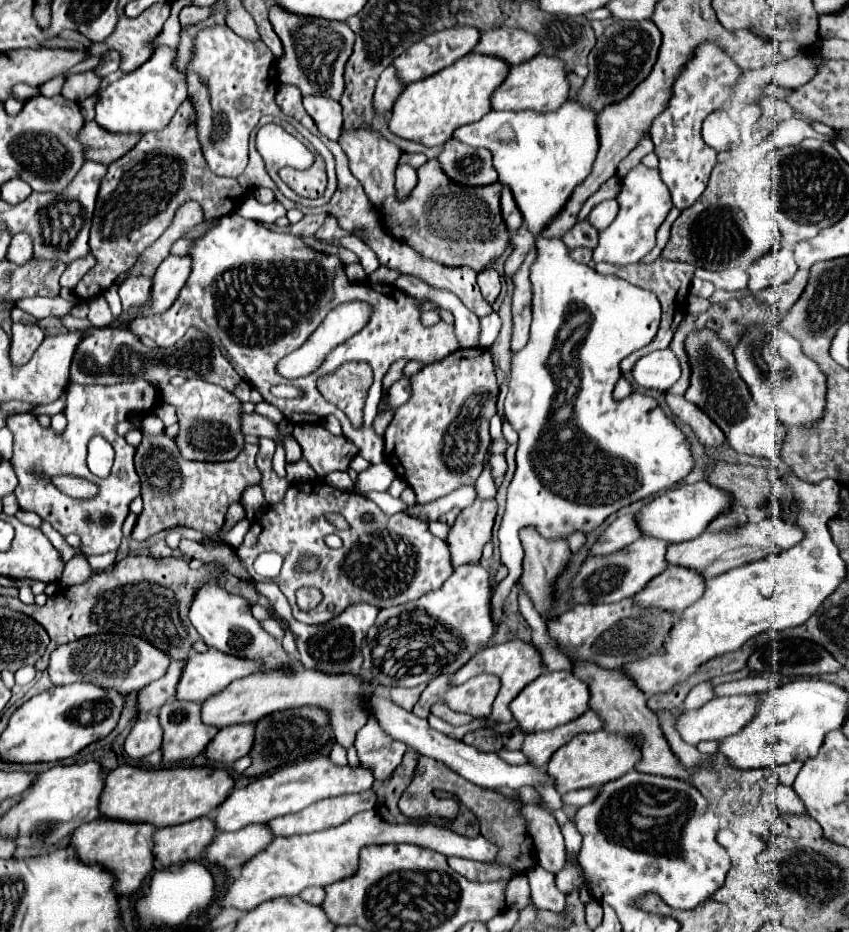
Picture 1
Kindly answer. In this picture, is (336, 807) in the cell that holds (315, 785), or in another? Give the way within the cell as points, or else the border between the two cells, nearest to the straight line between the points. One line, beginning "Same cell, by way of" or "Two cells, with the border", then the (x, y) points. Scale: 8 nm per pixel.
Two cells, with the border (268, 823), (281, 816), (300, 812), (312, 806), (315, 802), (320, 802), (327, 798), (370, 791), (372, 789)

